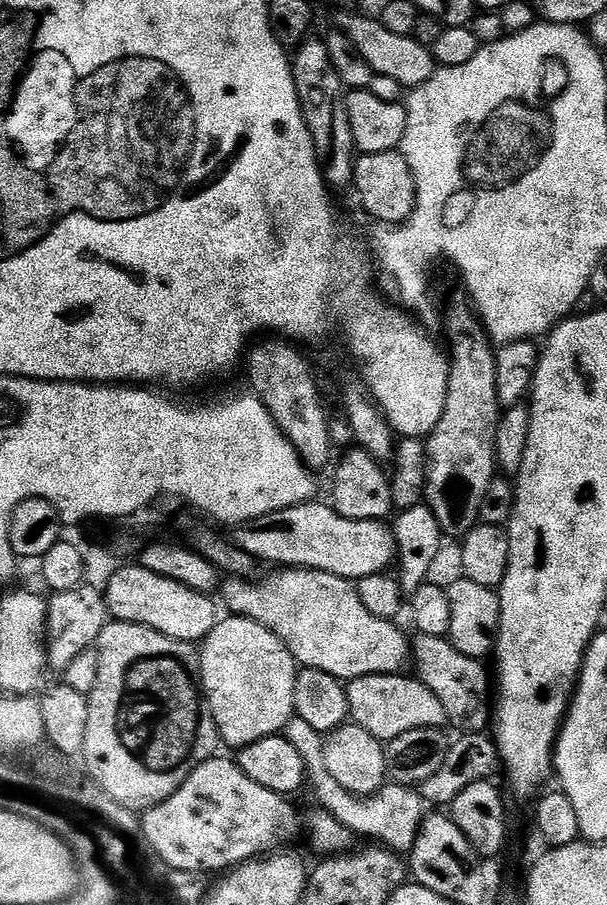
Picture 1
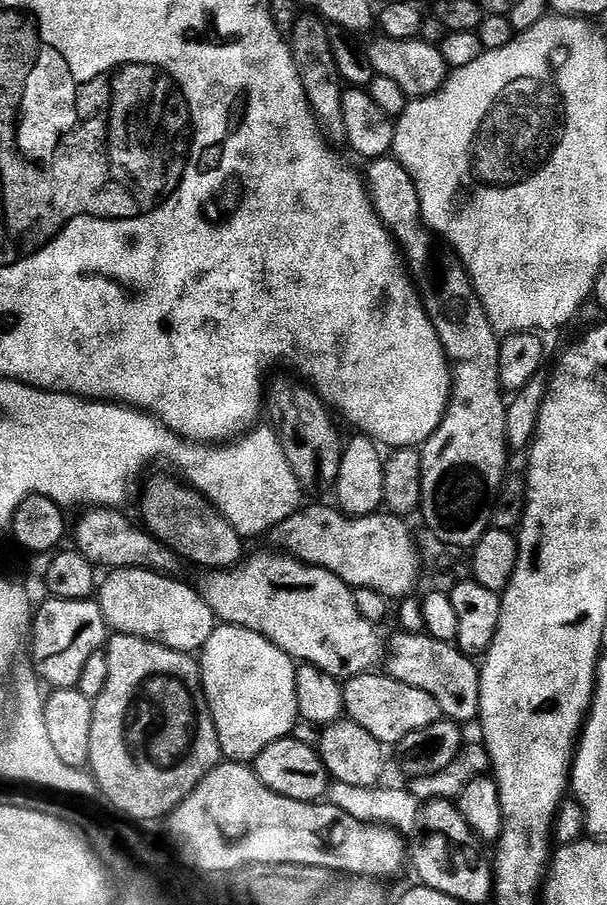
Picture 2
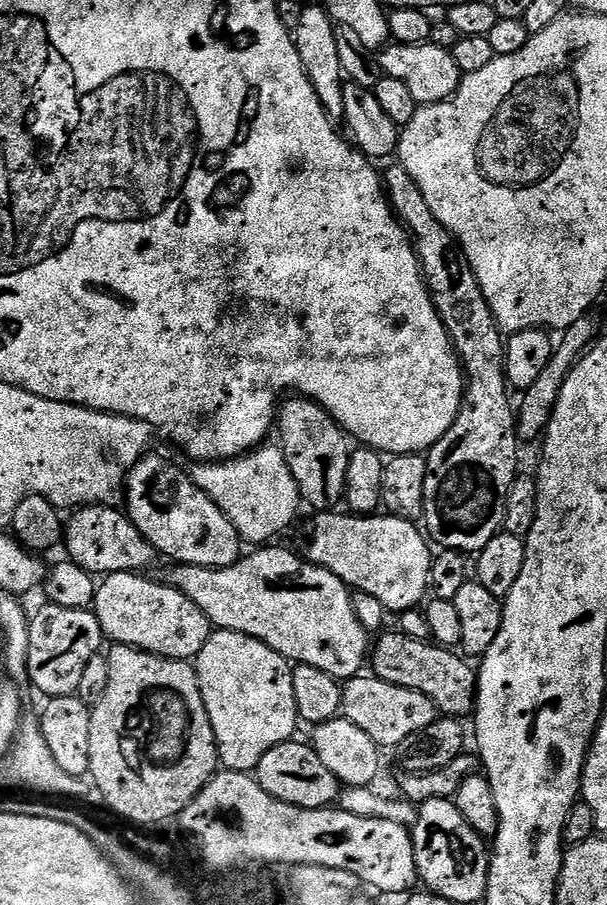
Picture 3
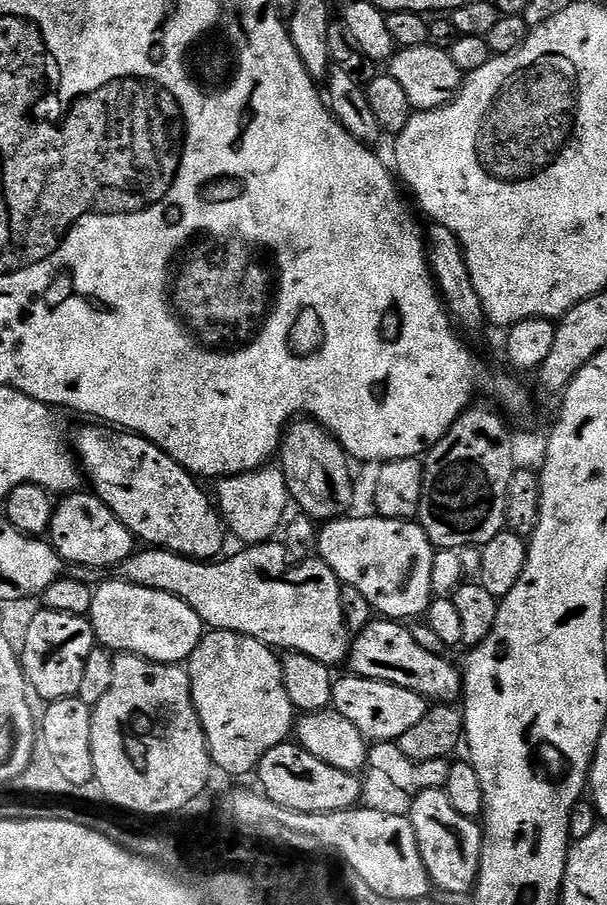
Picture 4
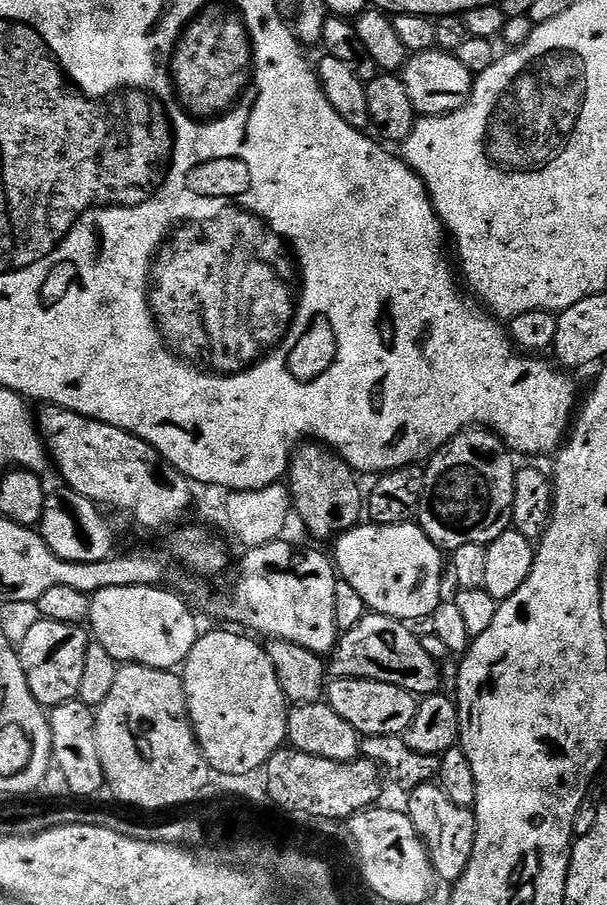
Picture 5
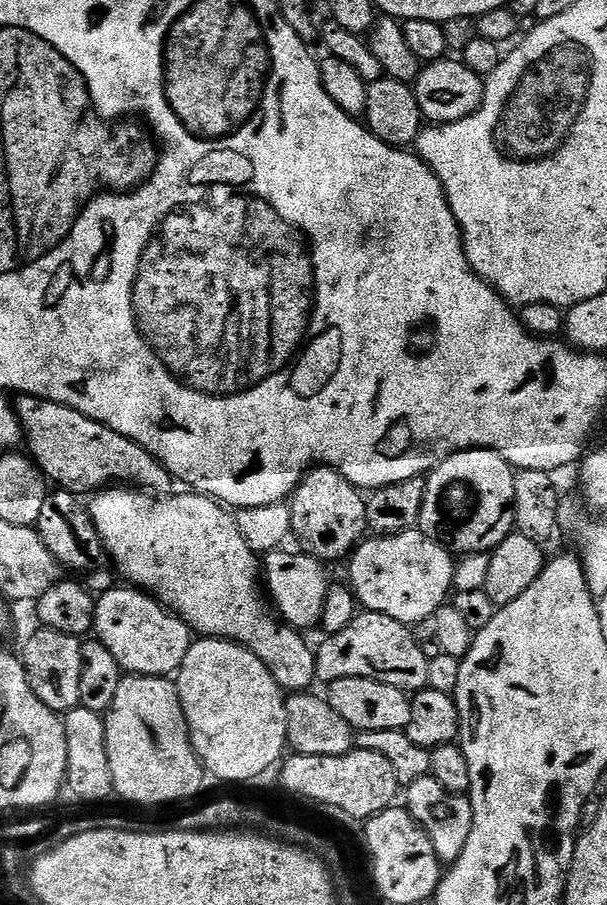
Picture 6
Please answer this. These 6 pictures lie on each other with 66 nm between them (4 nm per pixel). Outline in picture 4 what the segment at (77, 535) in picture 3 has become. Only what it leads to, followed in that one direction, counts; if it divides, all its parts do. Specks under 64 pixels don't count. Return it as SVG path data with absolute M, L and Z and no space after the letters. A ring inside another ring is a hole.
M88 490L70 492L55 501L46 536L61 561L78 568L115 569L134 551L134 537L130 529L122 526L114 510Z

